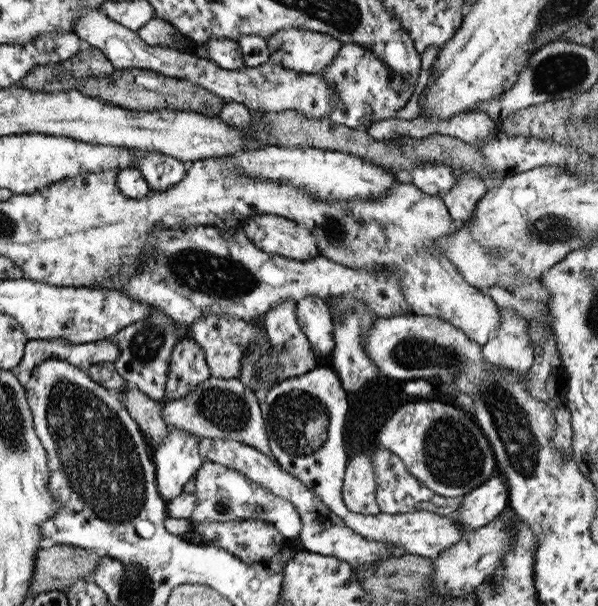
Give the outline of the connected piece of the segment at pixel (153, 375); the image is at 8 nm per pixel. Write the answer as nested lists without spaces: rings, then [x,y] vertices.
[[[147,314],[143,319],[120,329],[109,340],[116,345],[118,356],[112,363],[115,371],[151,399],[164,401],[164,385],[167,379],[168,360],[172,347],[177,343],[174,325],[161,314]]]

